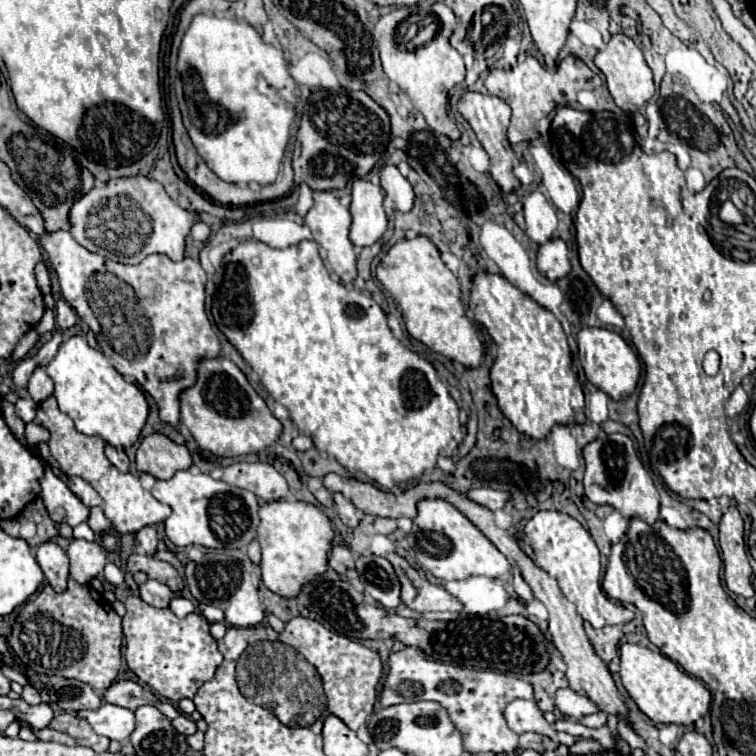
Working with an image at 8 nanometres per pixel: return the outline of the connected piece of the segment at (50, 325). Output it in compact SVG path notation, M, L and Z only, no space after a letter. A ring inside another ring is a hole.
M46 309L41 321L35 325L34 329L40 334L44 335L55 328L55 315L52 310Z

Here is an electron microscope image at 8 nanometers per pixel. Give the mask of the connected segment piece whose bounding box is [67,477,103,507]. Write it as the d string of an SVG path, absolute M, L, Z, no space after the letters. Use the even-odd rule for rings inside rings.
M69 477L67 479L67 487L87 505L87 507L95 507L95 505L101 505L103 499L99 497L99 493L81 477Z

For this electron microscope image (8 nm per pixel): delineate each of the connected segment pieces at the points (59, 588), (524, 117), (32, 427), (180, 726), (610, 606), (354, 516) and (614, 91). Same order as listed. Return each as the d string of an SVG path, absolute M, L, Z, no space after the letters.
M47 541L37 549L35 557L37 557L37 563L43 569L43 575L49 581L49 585L57 593L63 593L67 589L67 581L69 581L67 553L55 541Z
M519 28L513 37L499 37L485 51L489 73L485 79L485 87L489 93L503 99L511 109L511 125L509 125L509 141L511 145L521 141L535 141L539 137L537 123L543 115L547 116L555 107L565 106L577 101L581 89L593 91L601 85L599 75L595 75L581 59L569 55L558 64L557 68L545 69L530 53L533 40L529 28Z
M31 421L25 425L25 439L39 451L39 443L47 443L49 431L43 425L37 425Z
M179 715L179 717L175 717L175 719L171 721L171 725L173 725L179 733L183 733L183 735L191 735L191 733L197 731L195 721L193 721L191 717L187 717L187 715Z
M539 511L527 521L518 544L539 569L557 579L561 593L595 629L601 629L605 625L625 625L633 619L633 611L623 607L619 601L607 597L607 593L601 589L599 549L589 531L585 531L577 519L559 511Z
M333 493L333 501L335 501L335 507L337 507L341 521L347 527L355 527L361 521L361 511L351 501L347 501L341 493Z
M613 35L611 41L607 43L607 47L595 55L595 65L605 75L607 87L609 87L609 93L611 93L615 105L621 107L623 111L635 113L635 111L639 111L653 97L655 85L653 85L651 69L645 63L643 53L637 49L637 45L629 37Z

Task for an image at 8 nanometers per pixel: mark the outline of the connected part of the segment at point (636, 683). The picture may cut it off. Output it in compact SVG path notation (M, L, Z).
M623 643L619 647L621 653L621 683L637 703L637 707L653 721L653 723L675 723L675 725L693 725L699 717L709 713L711 693L697 679L681 671L669 657L651 651L643 645Z

